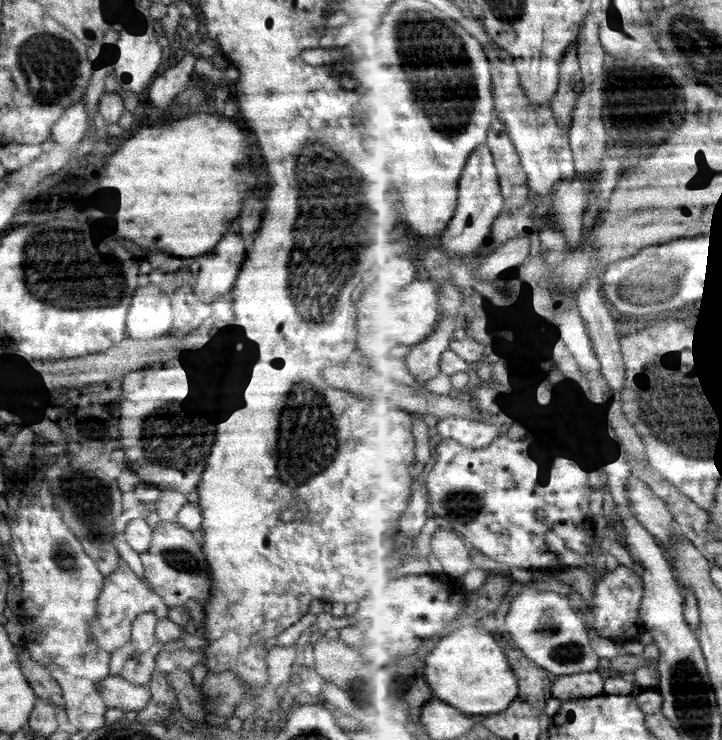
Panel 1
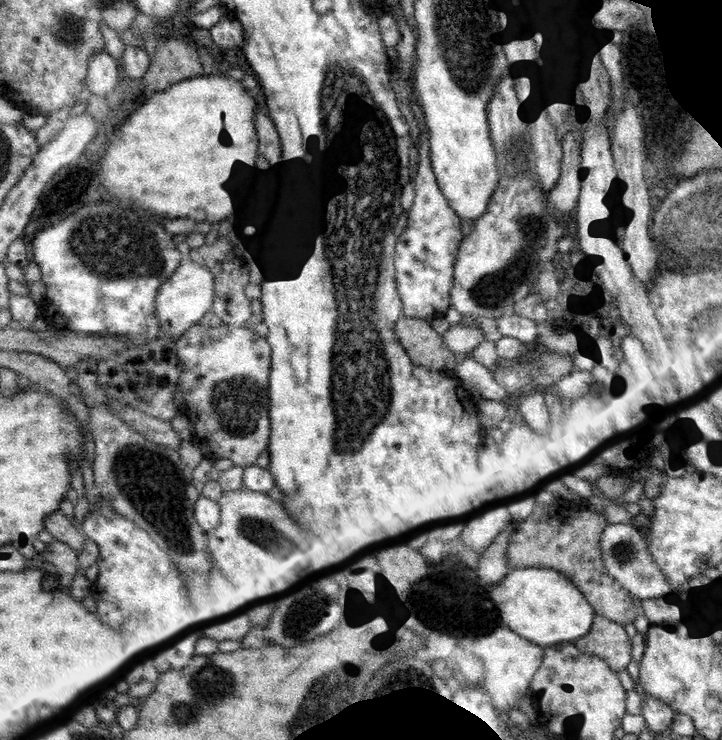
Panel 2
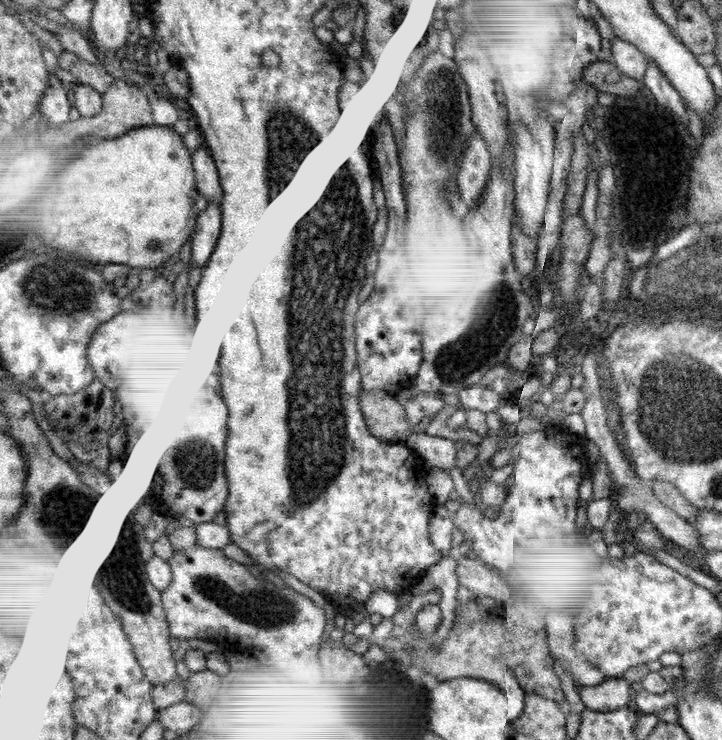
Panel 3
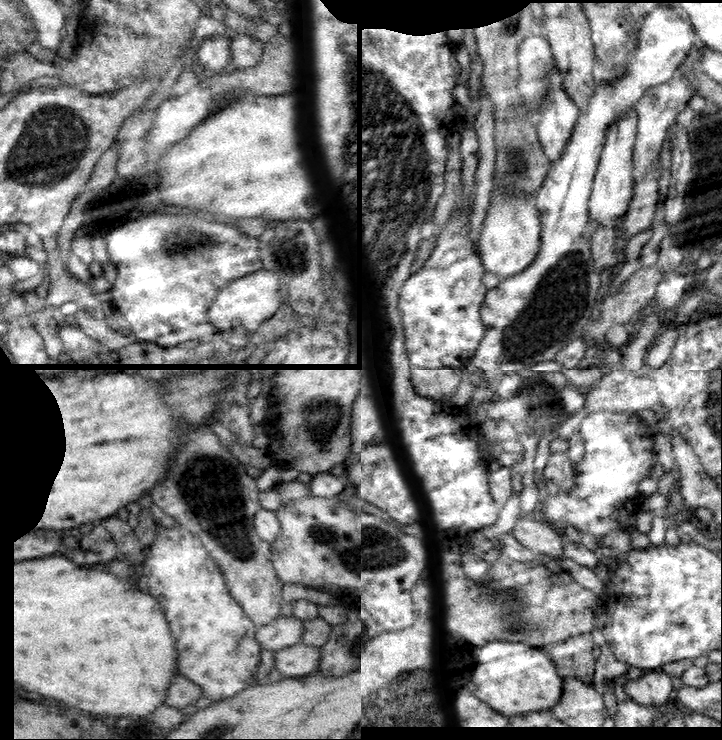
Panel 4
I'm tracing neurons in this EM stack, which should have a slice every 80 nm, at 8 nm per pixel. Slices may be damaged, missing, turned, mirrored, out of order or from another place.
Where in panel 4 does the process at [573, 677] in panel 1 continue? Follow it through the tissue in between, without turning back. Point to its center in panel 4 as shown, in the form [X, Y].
[655, 689]

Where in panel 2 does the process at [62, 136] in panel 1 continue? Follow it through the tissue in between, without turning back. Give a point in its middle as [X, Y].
[103, 79]

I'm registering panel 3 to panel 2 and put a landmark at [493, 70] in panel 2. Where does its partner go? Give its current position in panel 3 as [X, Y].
[467, 149]

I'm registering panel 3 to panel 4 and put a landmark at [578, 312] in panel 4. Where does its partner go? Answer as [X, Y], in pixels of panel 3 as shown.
[509, 336]

